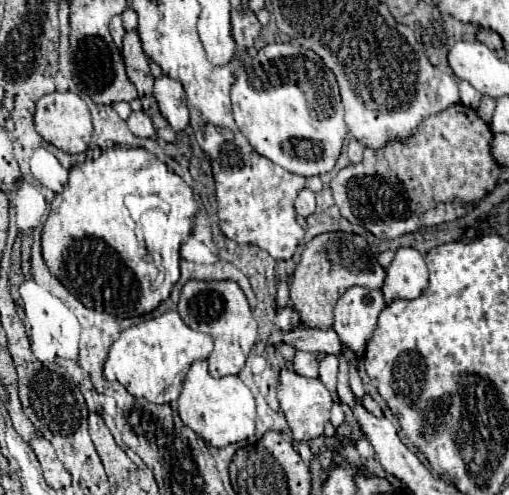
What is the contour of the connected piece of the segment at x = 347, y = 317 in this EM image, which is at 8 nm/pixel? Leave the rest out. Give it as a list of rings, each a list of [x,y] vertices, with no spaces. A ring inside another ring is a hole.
[[[351,287],[337,301],[333,329],[339,335],[341,345],[347,347],[355,357],[361,359],[365,355],[383,307],[383,293],[365,287]]]

